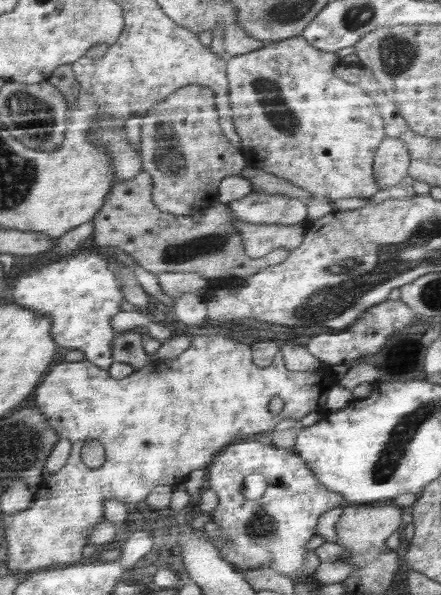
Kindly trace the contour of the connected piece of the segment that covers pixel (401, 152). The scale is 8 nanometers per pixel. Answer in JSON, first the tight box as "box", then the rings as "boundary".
{"box":[374,137,410,190],"boundary":[[[384,137],[374,162],[374,176],[381,190],[403,184],[410,166],[410,152],[404,140]]]}

